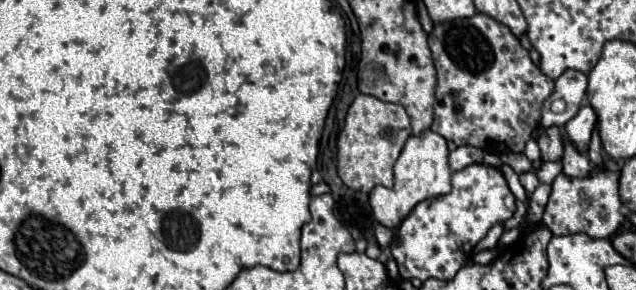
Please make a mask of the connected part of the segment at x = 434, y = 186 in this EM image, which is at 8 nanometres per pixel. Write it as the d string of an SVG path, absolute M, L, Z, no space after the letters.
M425 130L417 136L409 136L395 162L395 186L393 188L375 186L369 194L369 202L371 202L375 218L383 226L395 230L399 222L413 210L417 202L449 192L451 190L451 182L449 182L451 170L449 170L447 156L449 156L447 140L435 134L433 130Z

